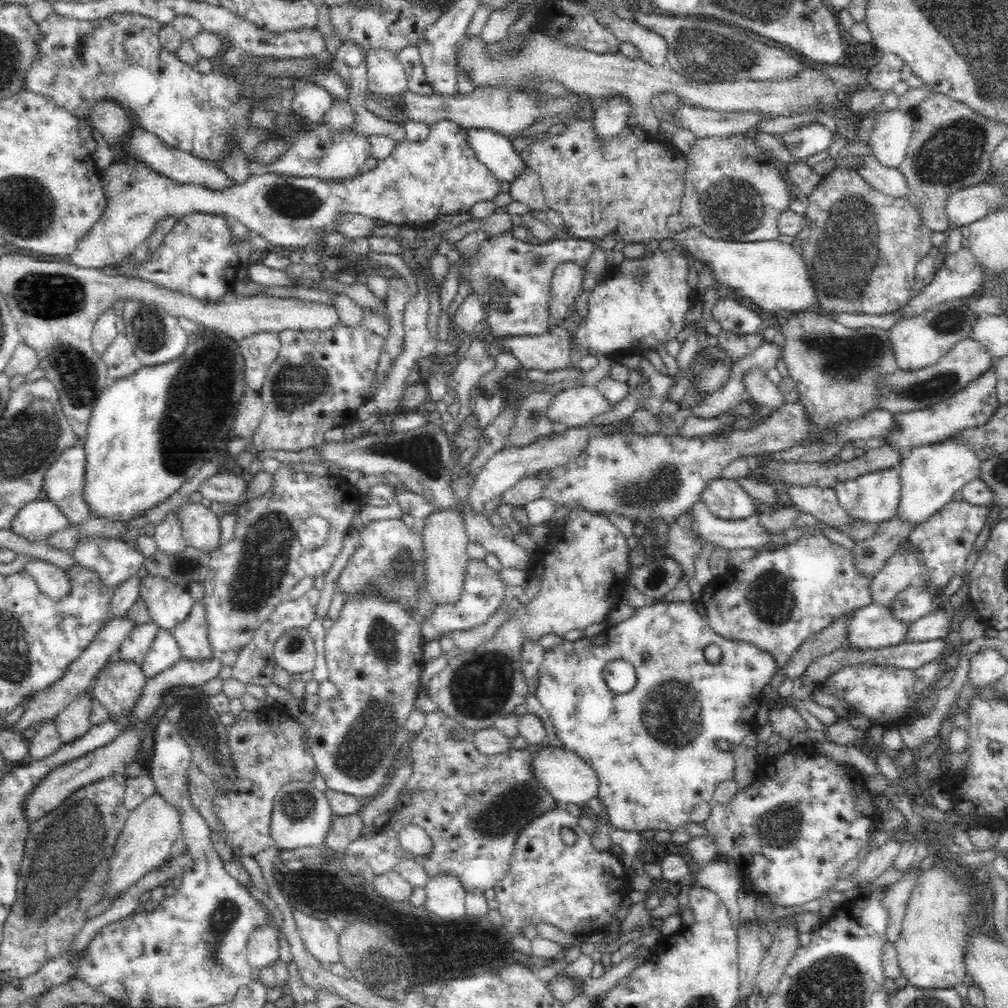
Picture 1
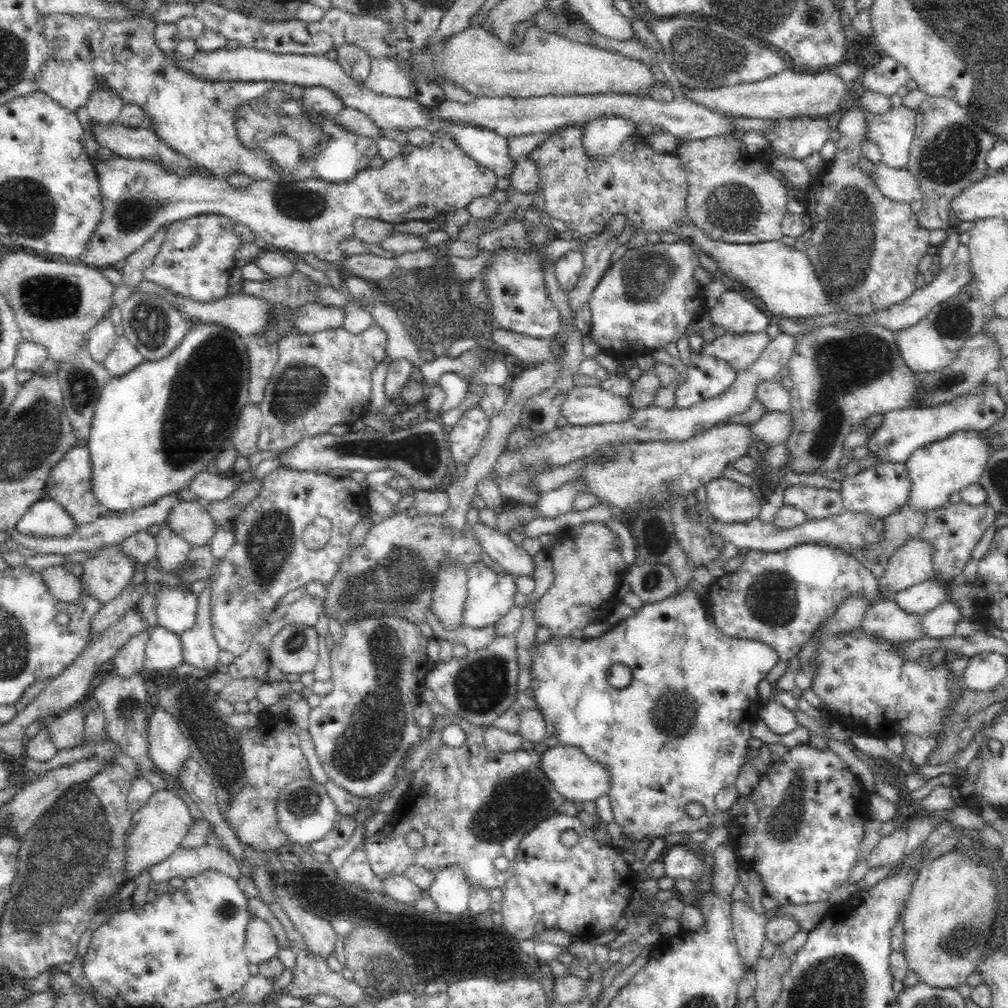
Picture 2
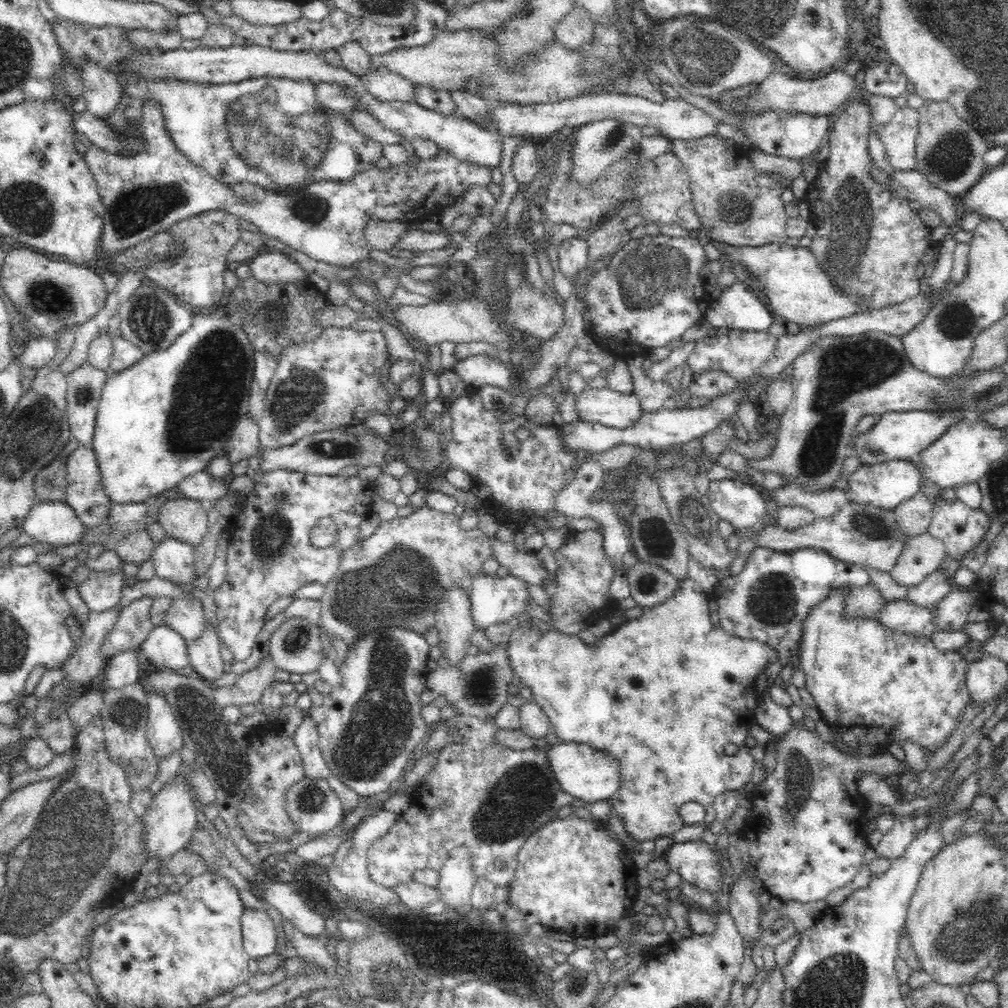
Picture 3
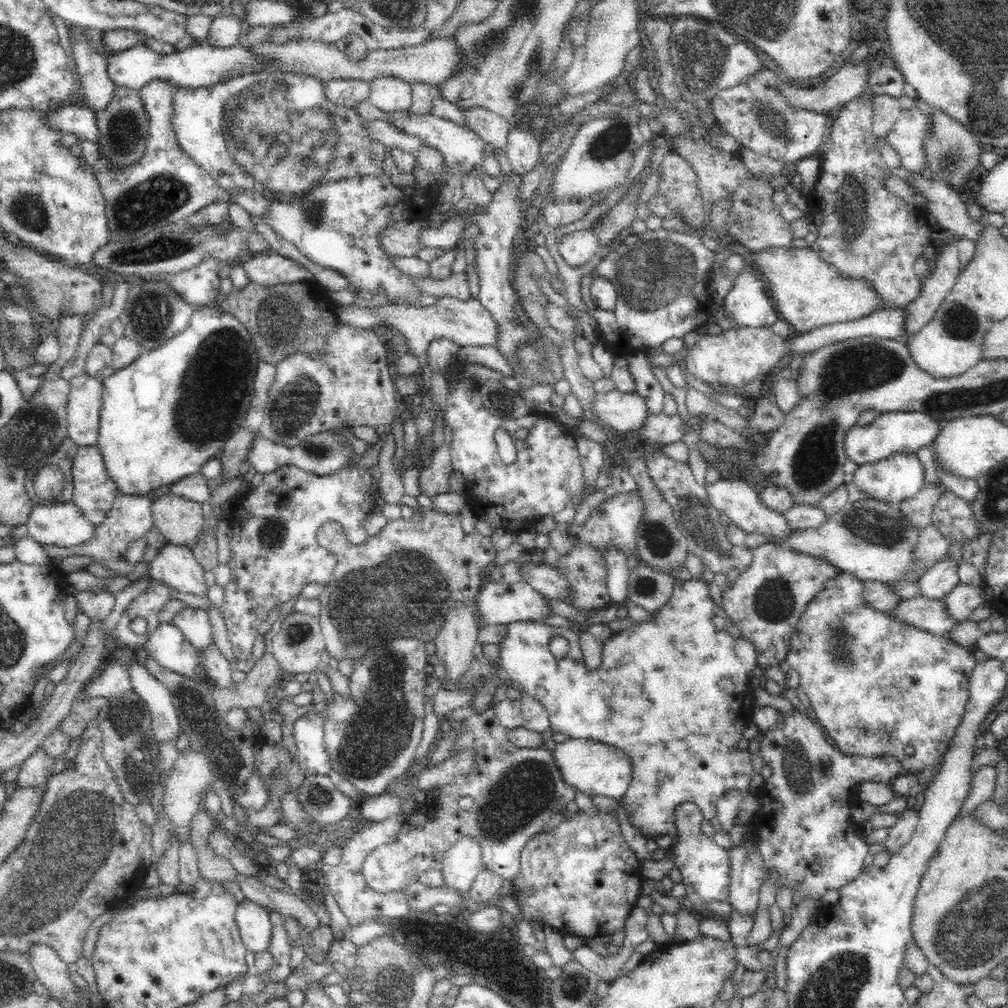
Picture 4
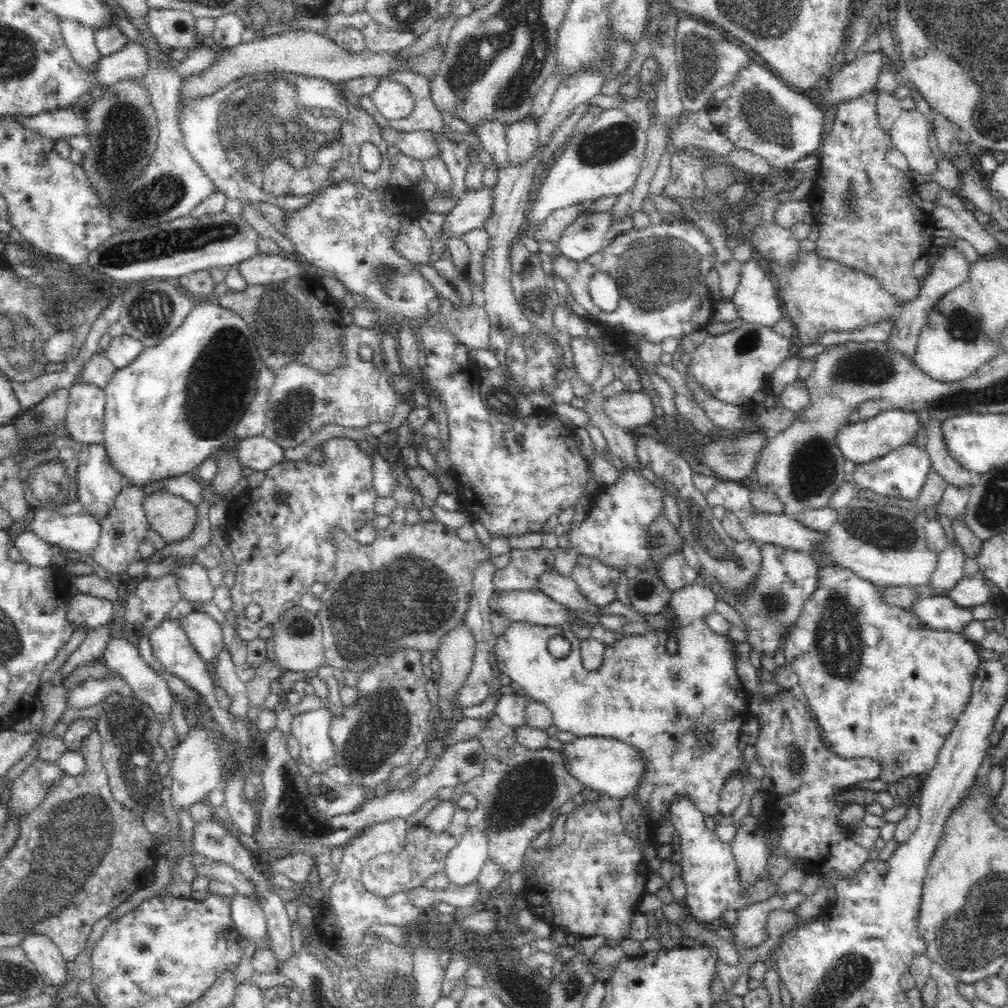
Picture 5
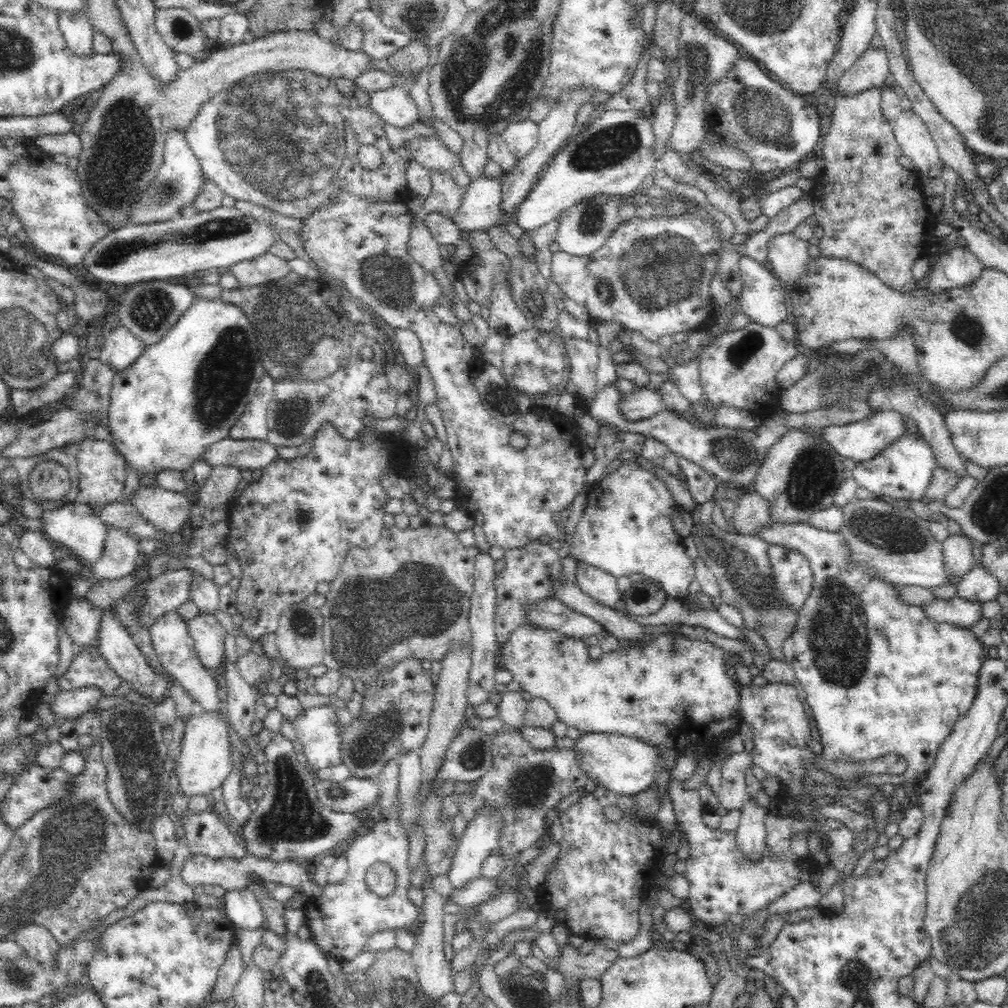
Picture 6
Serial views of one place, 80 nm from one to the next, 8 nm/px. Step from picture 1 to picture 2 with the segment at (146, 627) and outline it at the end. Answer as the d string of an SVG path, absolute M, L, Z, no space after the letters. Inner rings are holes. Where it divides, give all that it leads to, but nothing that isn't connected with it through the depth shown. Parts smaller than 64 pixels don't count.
M148 627L146 630L134 633L128 642L118 650L116 656L110 660L108 667L114 668L114 671L122 677L133 675L133 672L143 671L143 664L145 661L145 650L148 640L150 640L150 630Z

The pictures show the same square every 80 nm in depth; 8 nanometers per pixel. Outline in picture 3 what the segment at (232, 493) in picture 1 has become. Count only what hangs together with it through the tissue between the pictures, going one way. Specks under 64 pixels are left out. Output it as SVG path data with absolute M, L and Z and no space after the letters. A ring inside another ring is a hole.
M205 470L197 471L186 478L176 489L187 499L215 502L227 494L227 479L213 478Z

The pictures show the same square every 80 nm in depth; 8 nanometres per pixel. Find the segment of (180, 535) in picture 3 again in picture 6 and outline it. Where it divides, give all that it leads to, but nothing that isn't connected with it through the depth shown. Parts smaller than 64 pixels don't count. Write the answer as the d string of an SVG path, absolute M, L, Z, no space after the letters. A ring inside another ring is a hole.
M155 485L140 486L130 496L130 503L144 520L153 524L163 534L188 530L191 501L180 493Z

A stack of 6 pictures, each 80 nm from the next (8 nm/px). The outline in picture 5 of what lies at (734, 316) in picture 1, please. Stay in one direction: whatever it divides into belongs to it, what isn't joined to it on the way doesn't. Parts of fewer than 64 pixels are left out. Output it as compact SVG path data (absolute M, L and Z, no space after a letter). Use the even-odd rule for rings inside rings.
M754 257L741 263L741 279L732 299L743 322L773 327L784 317L777 284Z

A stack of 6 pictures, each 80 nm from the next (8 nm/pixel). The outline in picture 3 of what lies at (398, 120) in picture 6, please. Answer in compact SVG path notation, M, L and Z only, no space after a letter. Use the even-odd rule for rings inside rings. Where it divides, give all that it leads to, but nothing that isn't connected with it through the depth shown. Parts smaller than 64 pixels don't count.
M382 67L369 74L366 90L378 101L414 101L415 84Z

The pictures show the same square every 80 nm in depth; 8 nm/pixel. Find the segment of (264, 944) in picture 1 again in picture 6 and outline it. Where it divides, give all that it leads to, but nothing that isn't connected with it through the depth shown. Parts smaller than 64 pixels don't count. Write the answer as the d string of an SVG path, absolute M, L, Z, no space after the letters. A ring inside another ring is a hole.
M250 888L227 891L223 899L226 917L236 928L256 930L262 926L265 914Z

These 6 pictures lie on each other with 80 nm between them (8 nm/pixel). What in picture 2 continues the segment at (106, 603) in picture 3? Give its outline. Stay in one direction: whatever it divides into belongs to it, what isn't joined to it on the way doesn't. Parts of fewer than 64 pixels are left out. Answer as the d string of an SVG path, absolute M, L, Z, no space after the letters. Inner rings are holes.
M116 543L90 549L88 558L82 560L80 566L83 570L81 589L86 589L106 604L132 580L136 557Z

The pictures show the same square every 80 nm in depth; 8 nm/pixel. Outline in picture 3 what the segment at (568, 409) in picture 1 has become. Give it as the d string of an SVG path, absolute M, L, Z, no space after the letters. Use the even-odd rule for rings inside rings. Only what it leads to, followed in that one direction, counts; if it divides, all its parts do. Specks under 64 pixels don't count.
M590 387L576 397L576 408L580 421L604 424L623 431L634 426L644 414L634 393L624 395L610 388L595 390Z

